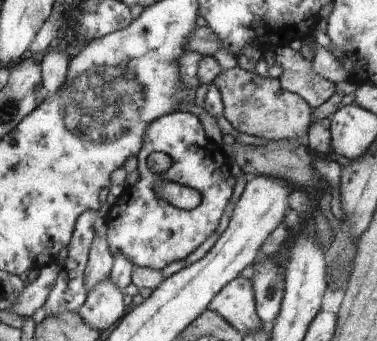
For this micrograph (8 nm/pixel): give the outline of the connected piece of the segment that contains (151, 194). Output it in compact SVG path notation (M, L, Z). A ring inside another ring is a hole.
M176 111L155 120L150 128L147 128L146 136L143 138L142 152L138 155L137 170L140 173L140 179L134 186L124 188L121 198L115 200L104 219L108 225L109 246L111 246L113 257L121 252L137 267L163 270L165 266L178 260L185 260L189 254L195 252L209 236L215 234L225 214L225 208L233 196L235 178L231 176L231 162L232 159L227 155L225 147L209 140L209 136L205 134L203 122L193 112ZM163 181L173 181L180 186L197 190L202 196L201 204L192 210L181 210L169 204L167 200L157 198L155 184Z

